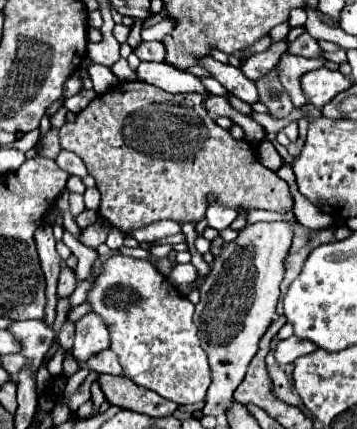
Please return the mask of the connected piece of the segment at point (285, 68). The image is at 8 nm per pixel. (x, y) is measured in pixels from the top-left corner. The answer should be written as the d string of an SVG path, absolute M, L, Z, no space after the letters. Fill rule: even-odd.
M283 52L273 70L277 72L277 76L279 76L283 88L287 90L287 94L291 96L293 104L303 106L303 104L307 104L307 100L305 100L305 94L301 92L299 78L301 78L301 74L305 74L309 70L317 70L321 66L323 66L321 60L311 60L311 58L303 58L303 56Z

